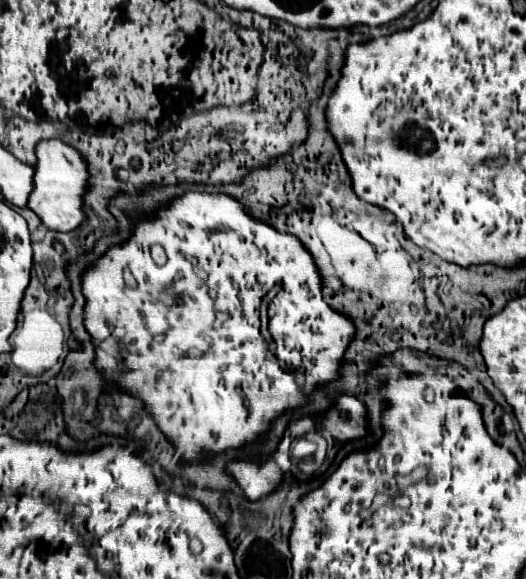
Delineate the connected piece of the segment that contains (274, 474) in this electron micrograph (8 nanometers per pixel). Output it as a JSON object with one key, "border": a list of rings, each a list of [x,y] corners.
{"border":[[[279,447],[277,453],[265,463],[255,461],[233,461],[229,463],[229,473],[235,477],[245,497],[251,501],[259,501],[275,491],[283,483],[285,475],[293,475],[289,453]]]}

